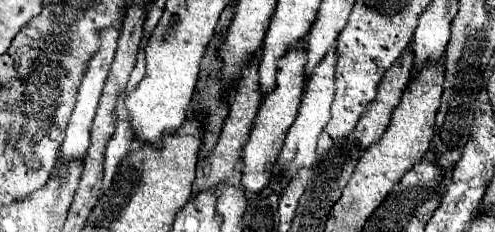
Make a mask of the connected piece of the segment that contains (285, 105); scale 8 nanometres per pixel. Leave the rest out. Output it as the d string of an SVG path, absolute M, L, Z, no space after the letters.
M307 38L301 40L301 48L297 48L297 52L289 52L289 56L281 58L281 64L277 66L277 88L273 88L273 92L269 92L269 96L263 98L259 112L253 120L251 136L243 148L245 166L243 166L241 182L245 184L247 198L257 196L257 192L261 192L271 182L273 164L281 152L281 144L287 136L287 130L297 116L305 90L305 48L307 48Z

